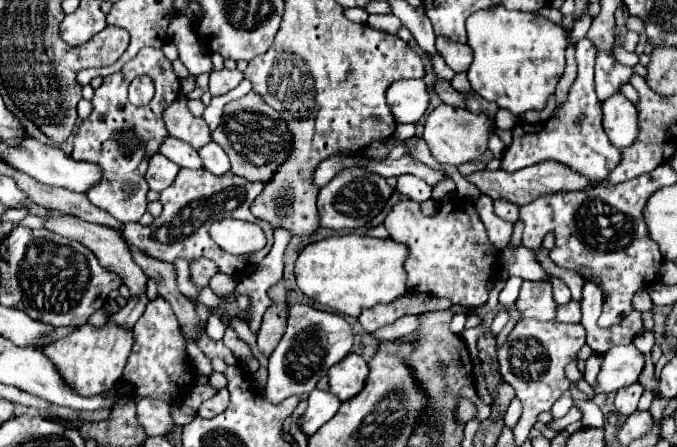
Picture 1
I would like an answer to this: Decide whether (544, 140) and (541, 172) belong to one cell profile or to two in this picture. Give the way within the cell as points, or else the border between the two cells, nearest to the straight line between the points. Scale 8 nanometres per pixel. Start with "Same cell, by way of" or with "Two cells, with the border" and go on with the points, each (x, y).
Two cells, with the border (500, 169), (508, 171), (508, 173), (515, 173), (520, 169), (531, 167), (542, 161), (557, 161), (575, 169), (593, 184)

